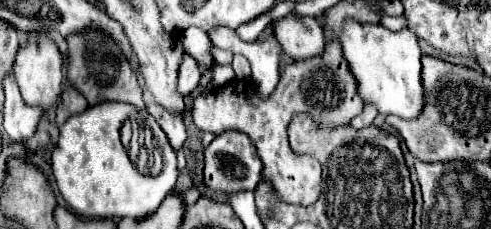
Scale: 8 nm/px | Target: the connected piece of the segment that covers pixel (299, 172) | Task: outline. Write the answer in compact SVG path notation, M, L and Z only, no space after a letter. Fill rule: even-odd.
M339 40L325 46L325 54L311 60L293 62L283 68L281 80L269 98L259 98L251 80L231 80L229 84L201 94L193 102L193 122L215 136L227 130L239 130L251 138L259 158L263 160L263 180L273 188L277 200L285 204L313 204L323 190L323 168L313 156L295 154L289 148L287 124L295 112L309 112L319 124L349 124L355 114L363 110L363 100L357 92L357 80L349 74ZM341 114L341 116L331 116Z

